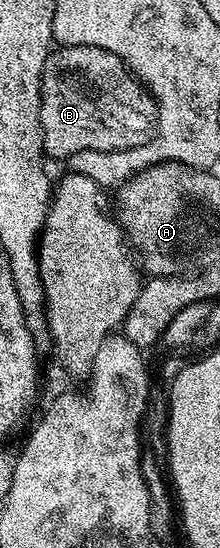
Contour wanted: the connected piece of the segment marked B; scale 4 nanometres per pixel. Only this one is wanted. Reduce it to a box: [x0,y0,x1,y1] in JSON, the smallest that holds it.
[40,45,158,160]

